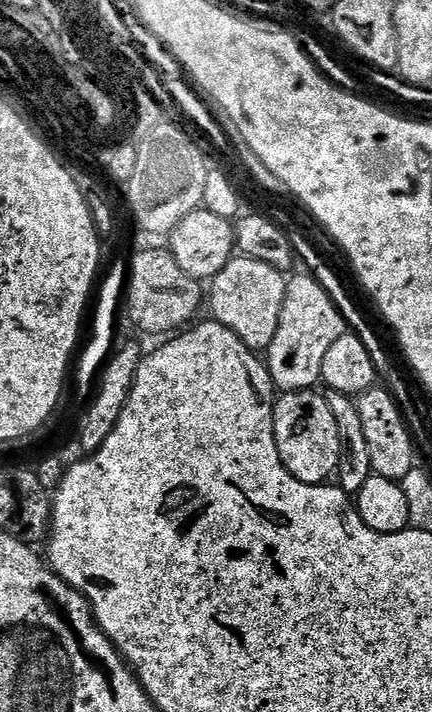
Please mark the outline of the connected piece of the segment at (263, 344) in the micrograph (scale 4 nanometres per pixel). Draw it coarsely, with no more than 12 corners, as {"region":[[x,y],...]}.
{"region":[[237,255],[210,282],[211,319],[253,352],[278,332],[288,281]]}

